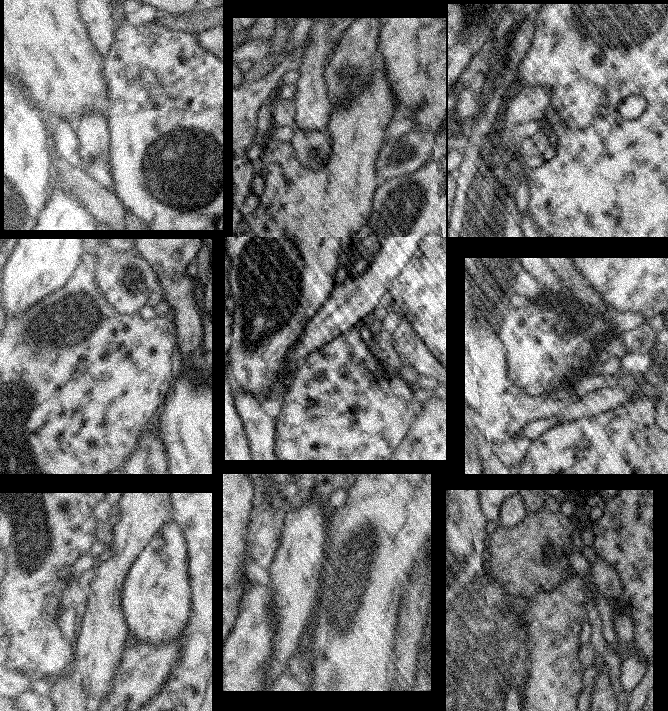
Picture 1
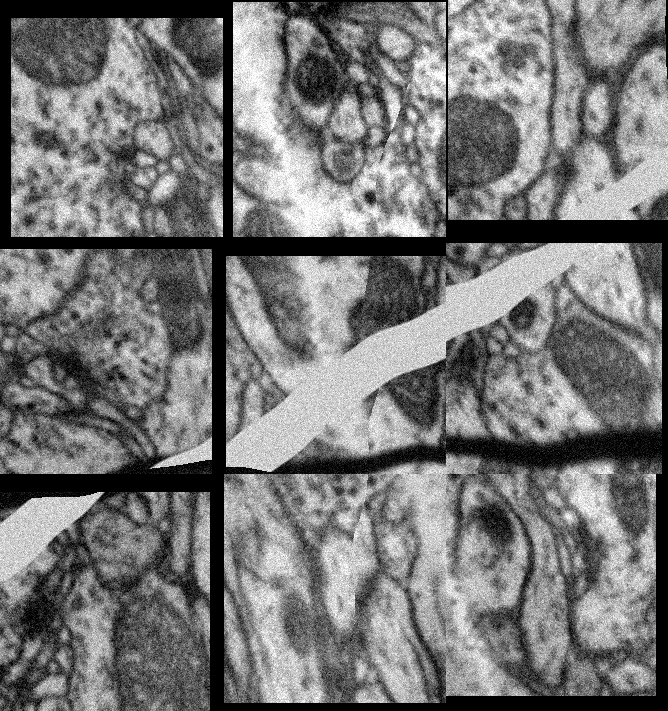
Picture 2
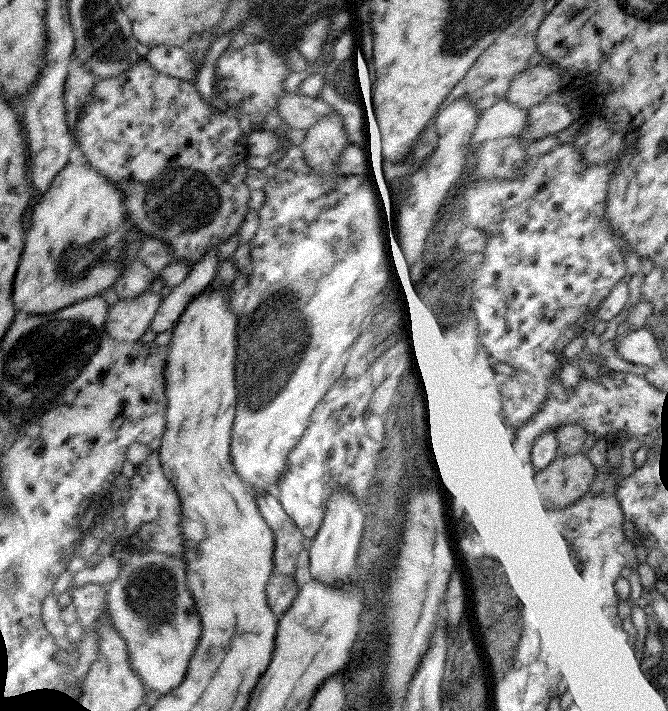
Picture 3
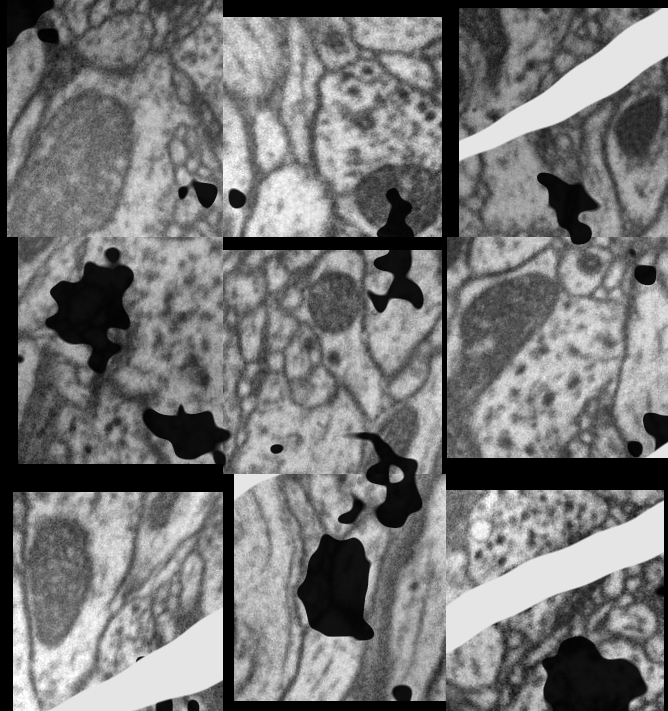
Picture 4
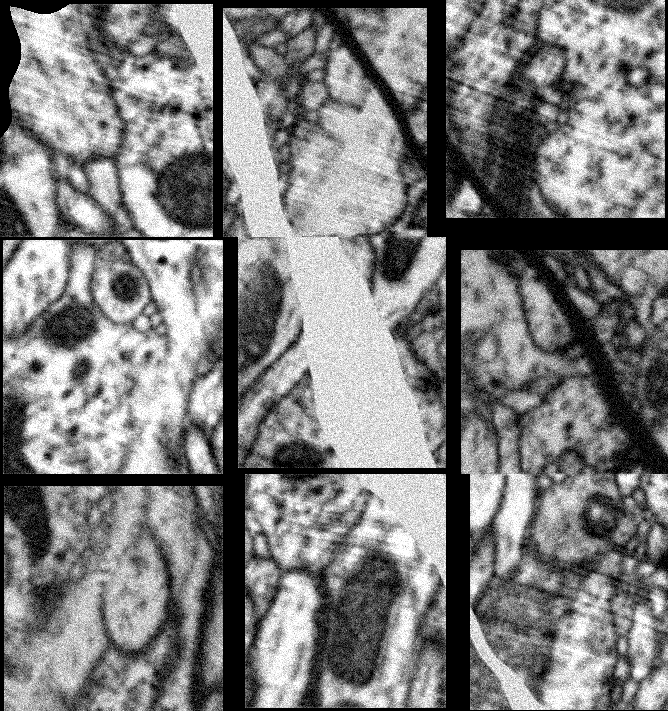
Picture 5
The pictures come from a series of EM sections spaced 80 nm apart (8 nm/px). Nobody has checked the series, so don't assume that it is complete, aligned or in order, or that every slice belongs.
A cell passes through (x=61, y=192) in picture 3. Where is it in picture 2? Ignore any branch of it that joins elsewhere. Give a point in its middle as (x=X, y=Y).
(x=599, y=261)

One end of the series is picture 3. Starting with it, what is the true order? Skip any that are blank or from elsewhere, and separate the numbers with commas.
3, 4, 2, 1, 5

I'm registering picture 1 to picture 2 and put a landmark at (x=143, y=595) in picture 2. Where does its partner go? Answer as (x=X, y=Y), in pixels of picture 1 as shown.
(x=508, y=591)

